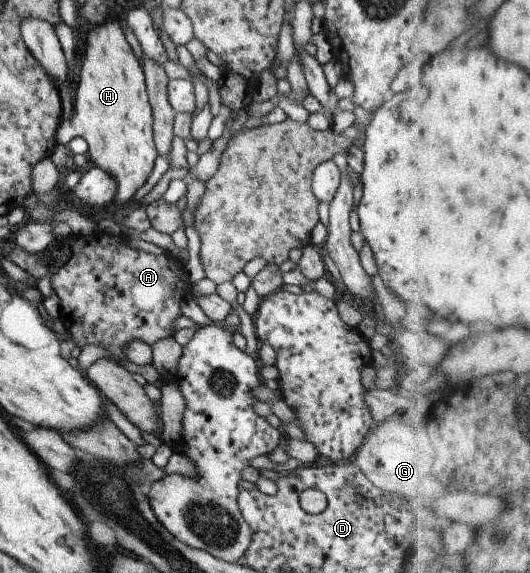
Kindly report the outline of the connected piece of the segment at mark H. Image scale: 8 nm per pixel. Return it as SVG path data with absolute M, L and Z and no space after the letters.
M107 21L97 25L89 33L86 53L80 67L80 81L73 101L74 111L68 121L61 120L56 133L60 140L75 136L86 139L90 162L106 170L117 181L117 194L113 202L122 204L132 201L136 191L146 183L159 153L153 138L153 109L149 102L145 73L124 36L124 28L120 25L118 21Z

